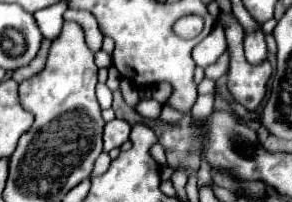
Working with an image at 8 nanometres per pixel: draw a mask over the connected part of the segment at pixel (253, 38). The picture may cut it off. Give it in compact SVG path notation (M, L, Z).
M255 30L255 32L247 32L245 34L245 58L251 64L261 62L263 58L267 58L267 48L265 48L265 34L263 30Z

